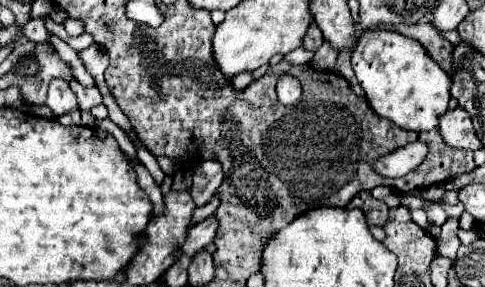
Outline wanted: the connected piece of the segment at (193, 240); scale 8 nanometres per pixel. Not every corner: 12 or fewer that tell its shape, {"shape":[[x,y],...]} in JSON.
{"shape":[[213,216],[187,230],[181,246],[185,254],[197,254],[215,236]]}

